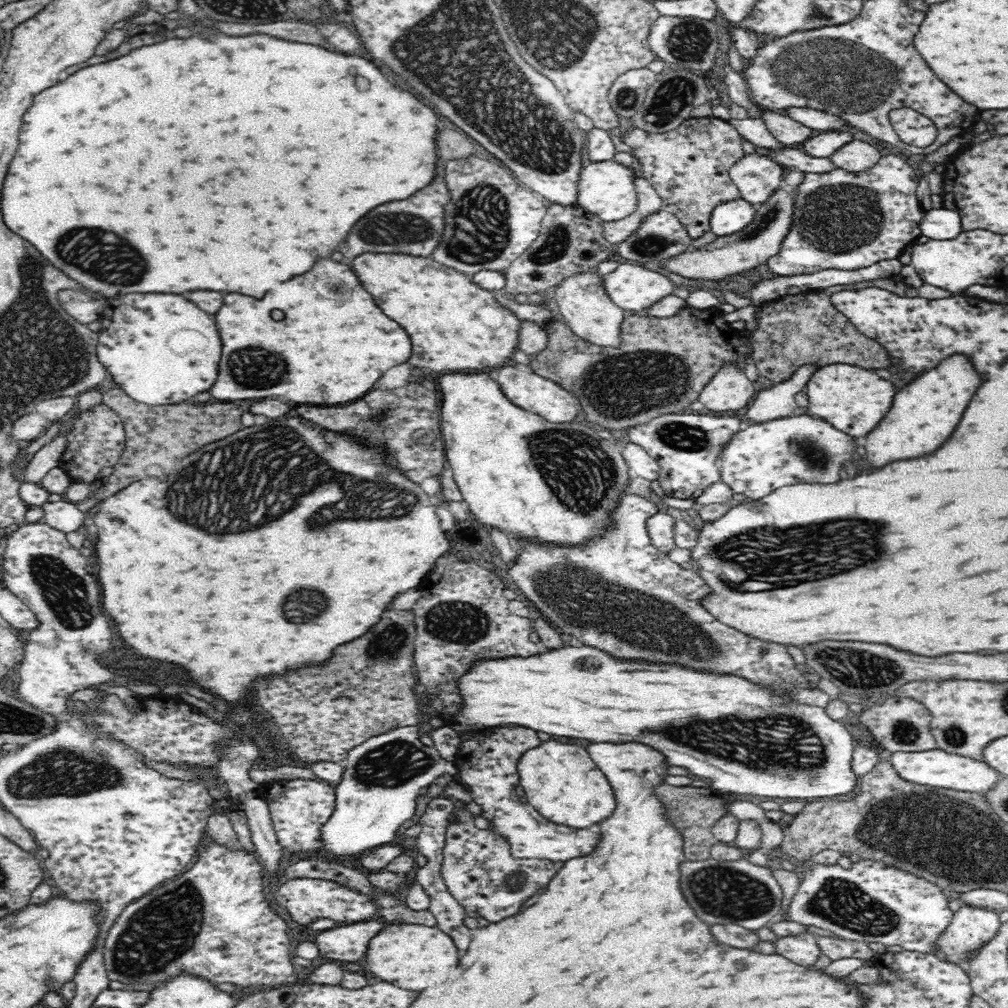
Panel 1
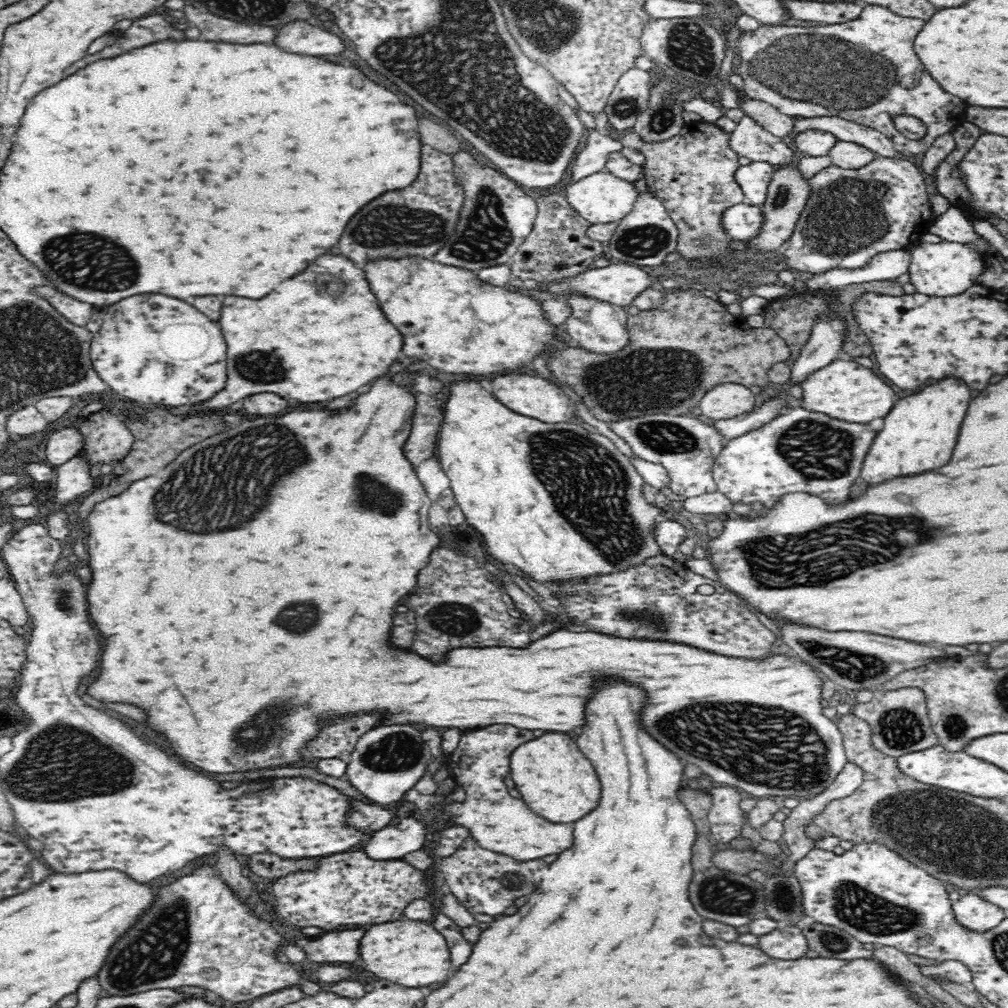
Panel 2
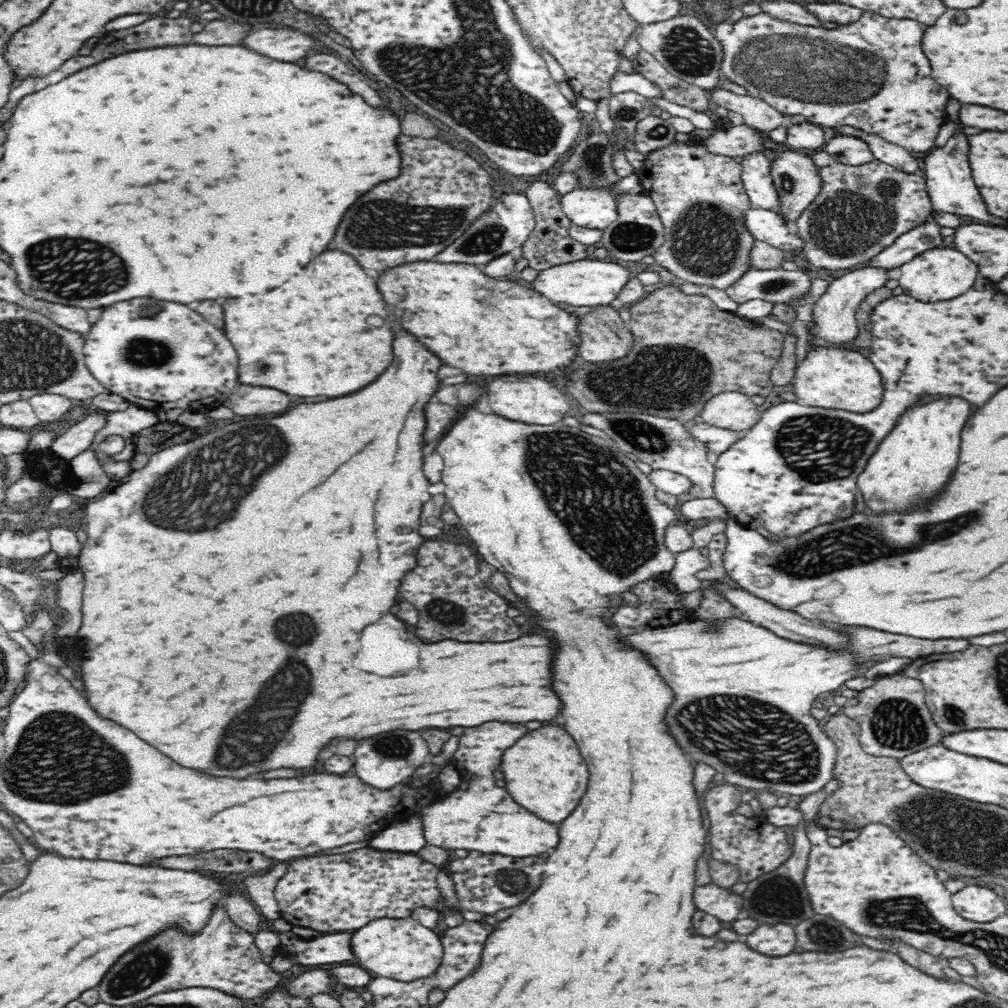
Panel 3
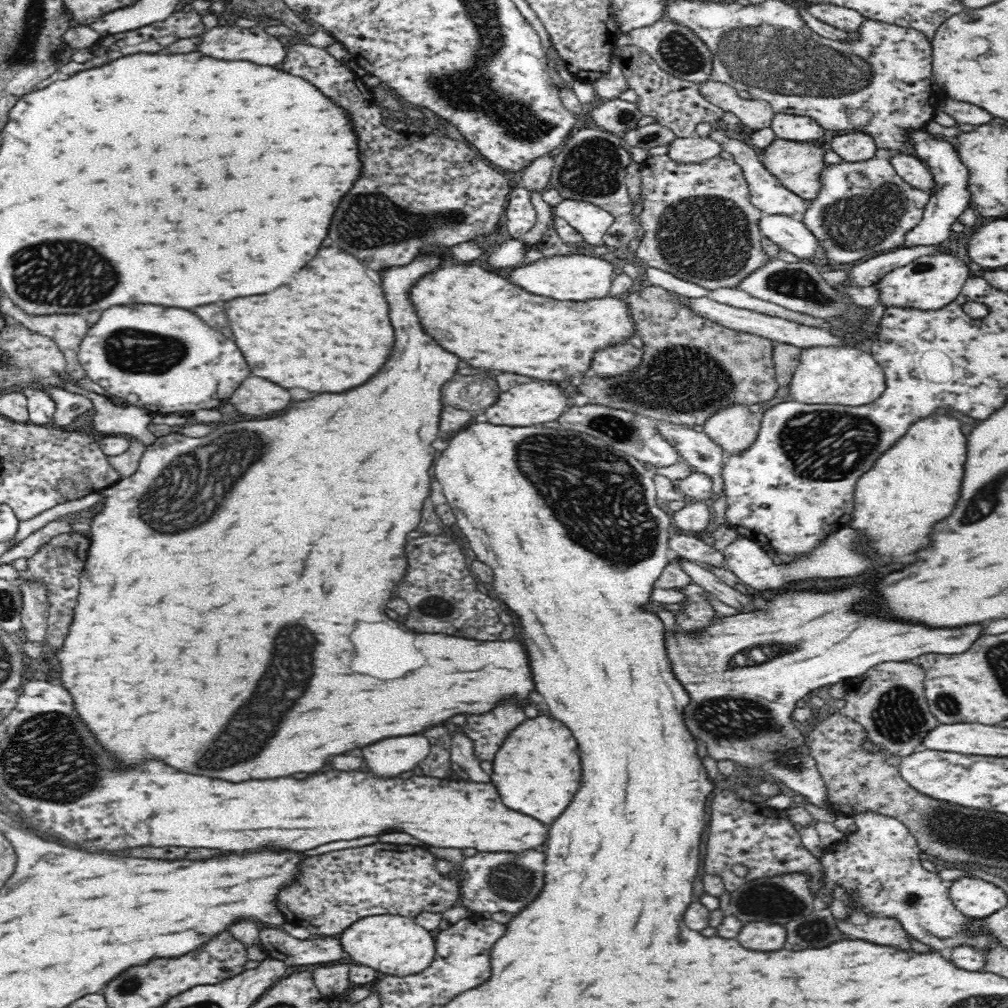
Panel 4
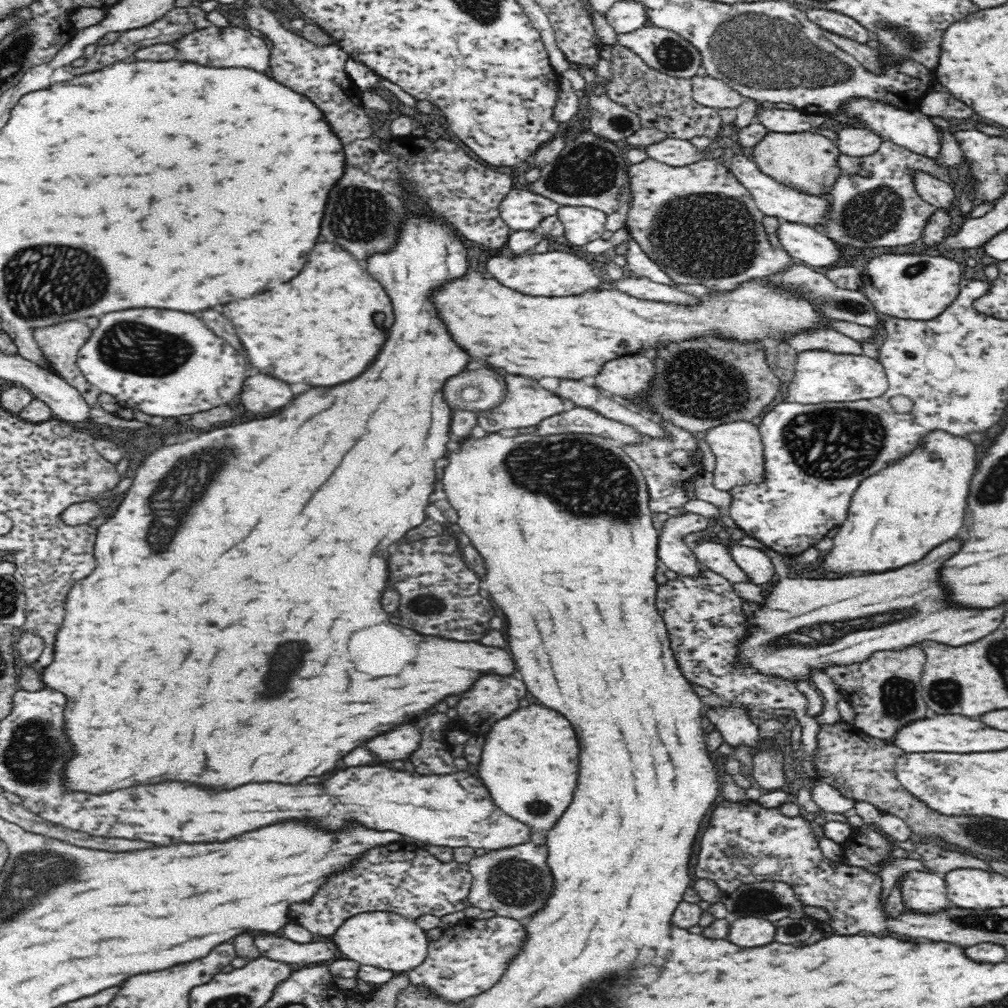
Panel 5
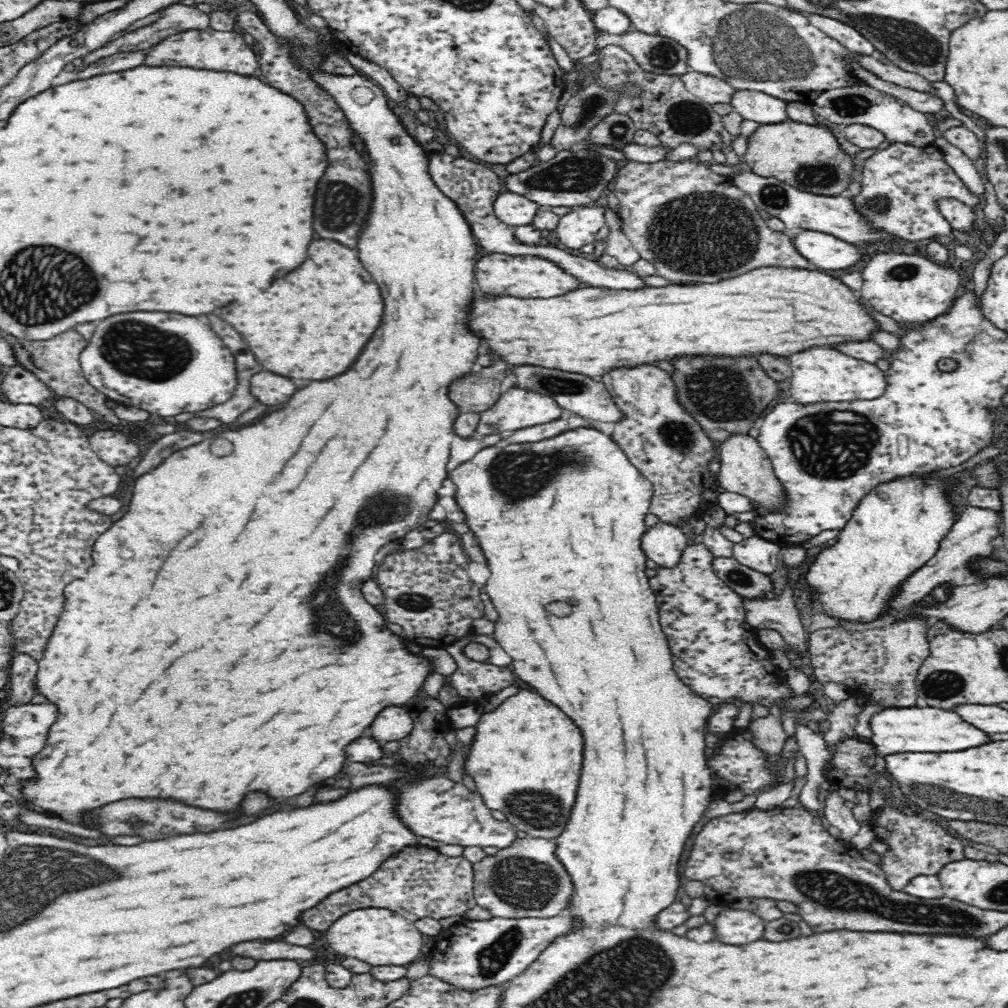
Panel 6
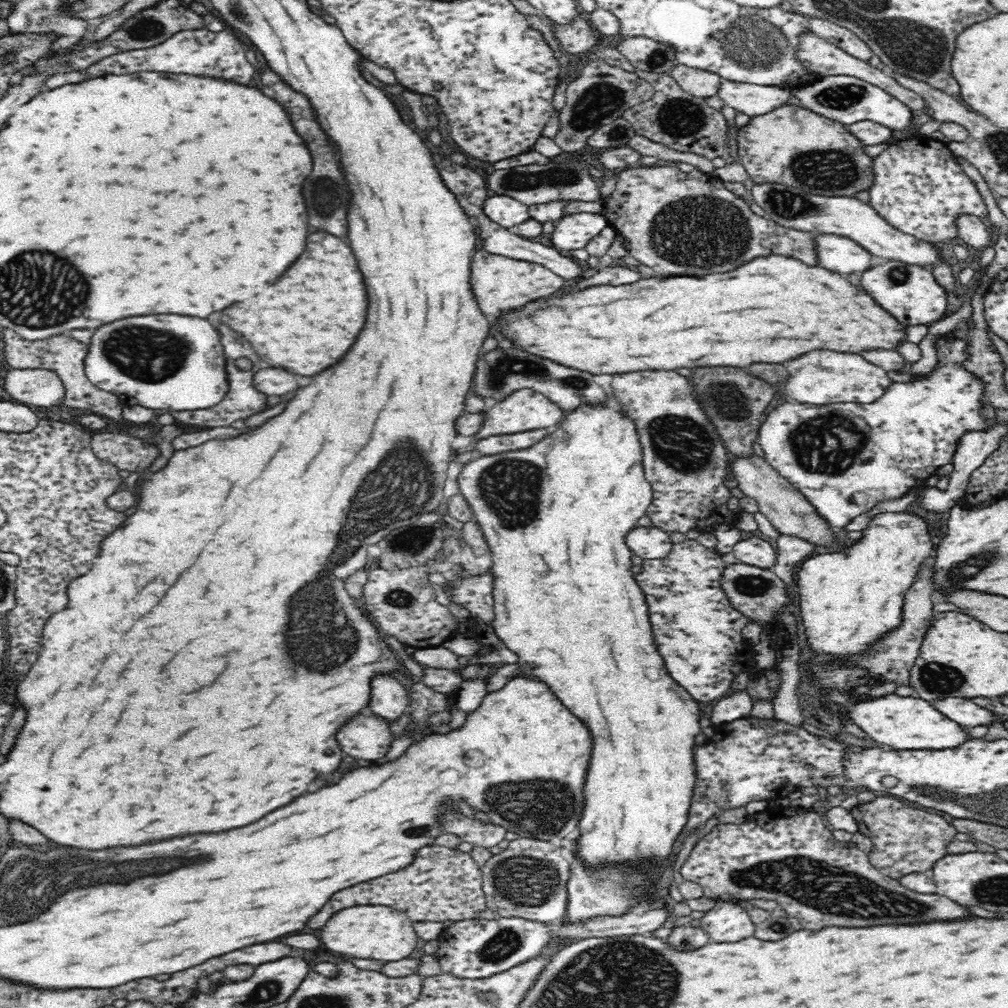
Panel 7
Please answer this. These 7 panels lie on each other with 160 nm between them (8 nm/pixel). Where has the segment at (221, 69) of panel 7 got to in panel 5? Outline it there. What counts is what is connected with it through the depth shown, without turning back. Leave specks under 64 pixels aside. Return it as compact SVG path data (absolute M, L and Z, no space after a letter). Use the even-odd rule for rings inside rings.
M210 25L208 28L191 32L181 40L176 41L176 45L182 52L184 60L194 60L198 64L214 64L214 66L246 66L258 72L268 71L272 51L269 41L262 35L254 36L248 30L236 26L216 26Z

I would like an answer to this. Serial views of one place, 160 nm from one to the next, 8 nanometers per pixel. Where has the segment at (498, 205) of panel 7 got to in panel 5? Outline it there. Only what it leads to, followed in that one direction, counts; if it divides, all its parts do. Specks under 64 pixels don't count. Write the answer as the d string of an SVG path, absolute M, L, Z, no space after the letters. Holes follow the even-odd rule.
M513 188L500 205L501 218L510 232L540 232L540 223L557 215L559 205L550 197Z

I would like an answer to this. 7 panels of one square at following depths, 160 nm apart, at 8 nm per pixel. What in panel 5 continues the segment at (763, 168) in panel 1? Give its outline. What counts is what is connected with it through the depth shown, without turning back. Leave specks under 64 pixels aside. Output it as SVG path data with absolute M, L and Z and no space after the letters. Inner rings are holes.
M742 152L732 156L730 170L741 180L746 190L750 191L756 207L765 216L815 227L818 226L818 222L823 220L823 216L827 212L827 203L824 197L802 194L798 190L774 180L768 174L762 172L762 169Z

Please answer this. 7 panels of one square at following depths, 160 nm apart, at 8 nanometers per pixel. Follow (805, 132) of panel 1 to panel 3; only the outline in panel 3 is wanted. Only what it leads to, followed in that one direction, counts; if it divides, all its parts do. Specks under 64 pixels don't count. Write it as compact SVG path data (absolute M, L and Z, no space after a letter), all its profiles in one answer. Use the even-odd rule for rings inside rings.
M717 87L712 91L712 99L718 106L729 111L738 112L744 122L759 131L776 130L782 124L787 124L787 118L776 110L774 105L768 104L765 100L750 95L737 95L731 90Z

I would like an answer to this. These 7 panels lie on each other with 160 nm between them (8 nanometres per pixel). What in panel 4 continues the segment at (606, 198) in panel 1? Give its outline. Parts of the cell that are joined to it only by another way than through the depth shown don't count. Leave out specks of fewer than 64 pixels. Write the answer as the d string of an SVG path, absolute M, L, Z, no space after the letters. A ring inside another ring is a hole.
M566 198L553 209L554 216L566 220L585 237L584 242L594 246L604 244L604 234L614 222L605 209L589 201Z

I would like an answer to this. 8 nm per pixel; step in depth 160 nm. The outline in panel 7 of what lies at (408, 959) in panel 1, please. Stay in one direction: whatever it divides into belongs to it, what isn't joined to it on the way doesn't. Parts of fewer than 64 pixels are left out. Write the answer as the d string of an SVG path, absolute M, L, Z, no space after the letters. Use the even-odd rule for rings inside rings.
M382 905L346 908L328 920L326 928L322 928L320 934L322 942L334 952L348 954L354 958L381 960L385 963L410 958L410 954L418 946L418 937L409 915Z

